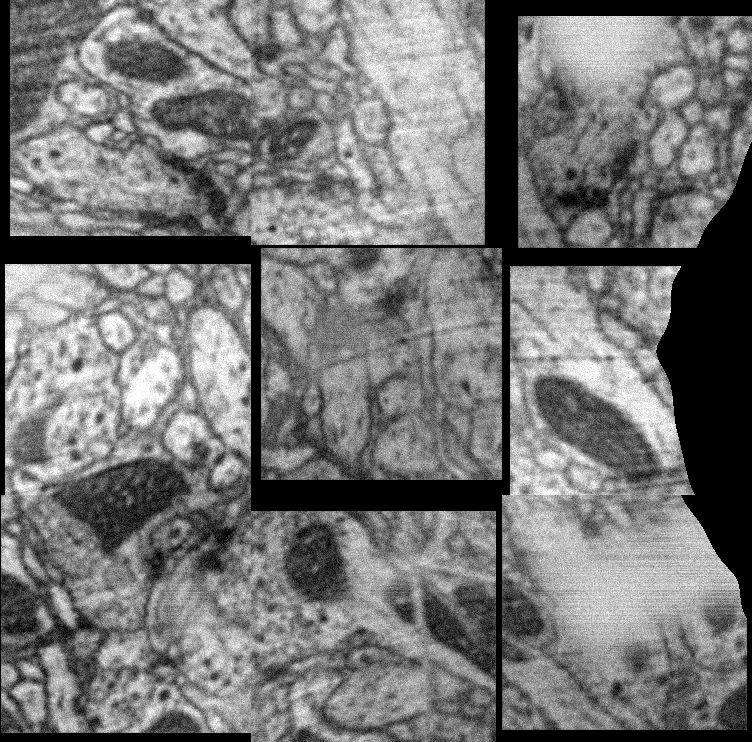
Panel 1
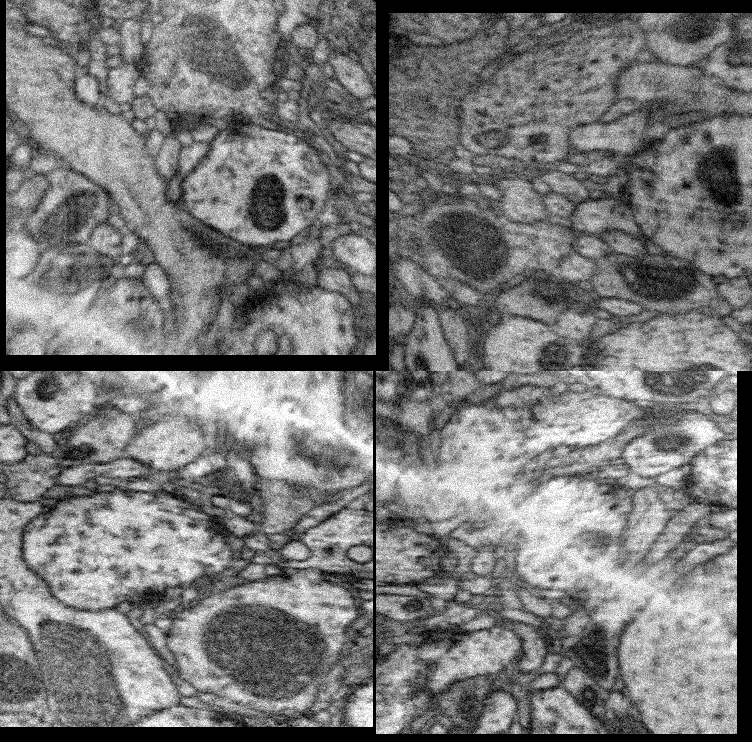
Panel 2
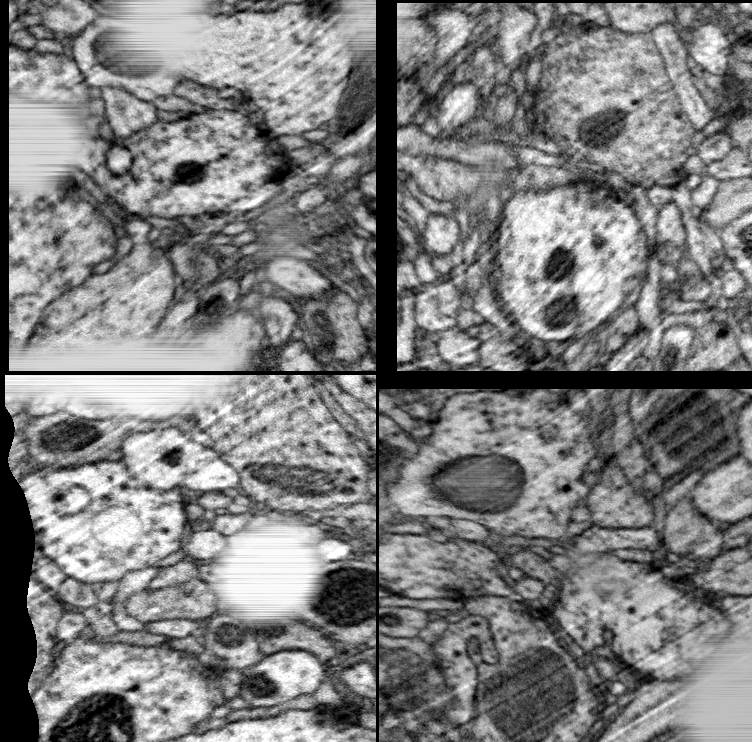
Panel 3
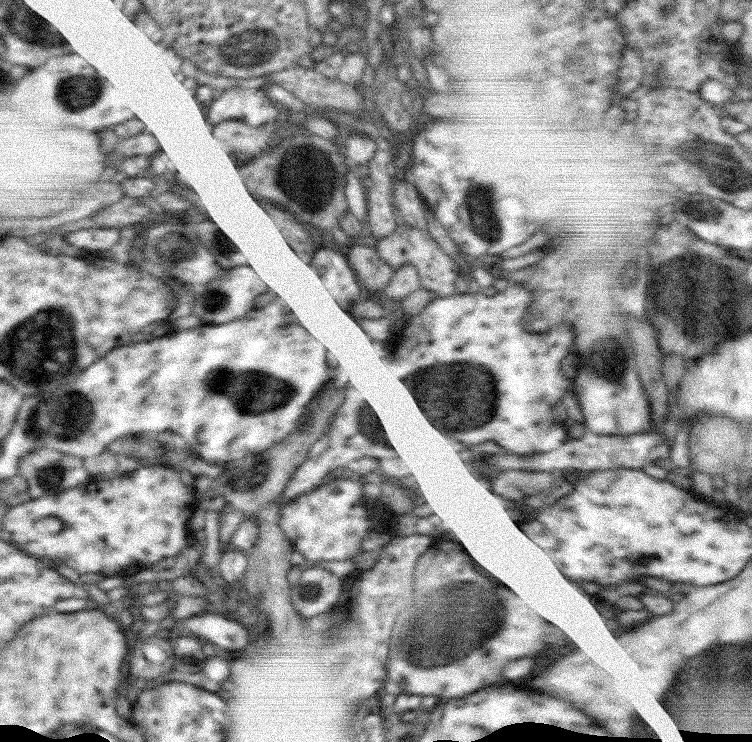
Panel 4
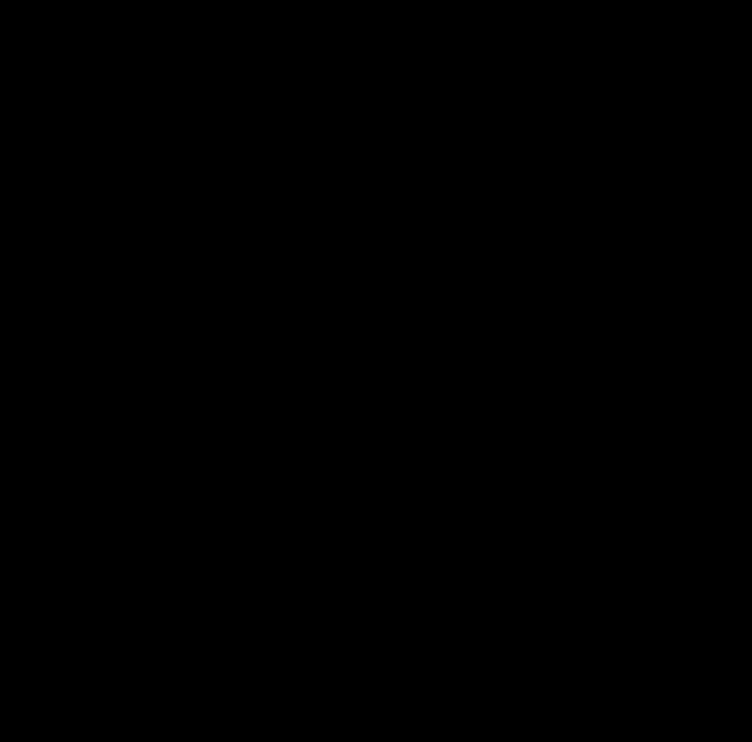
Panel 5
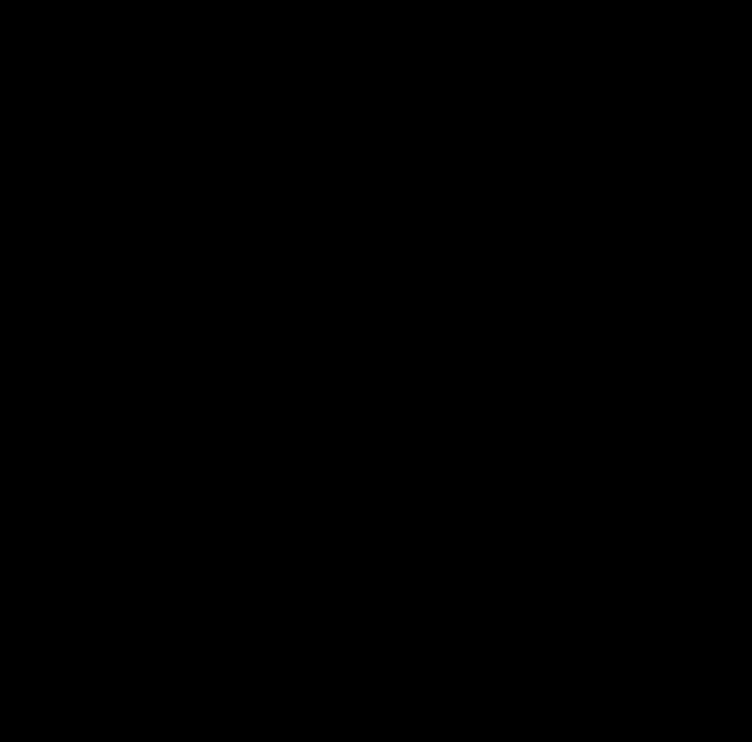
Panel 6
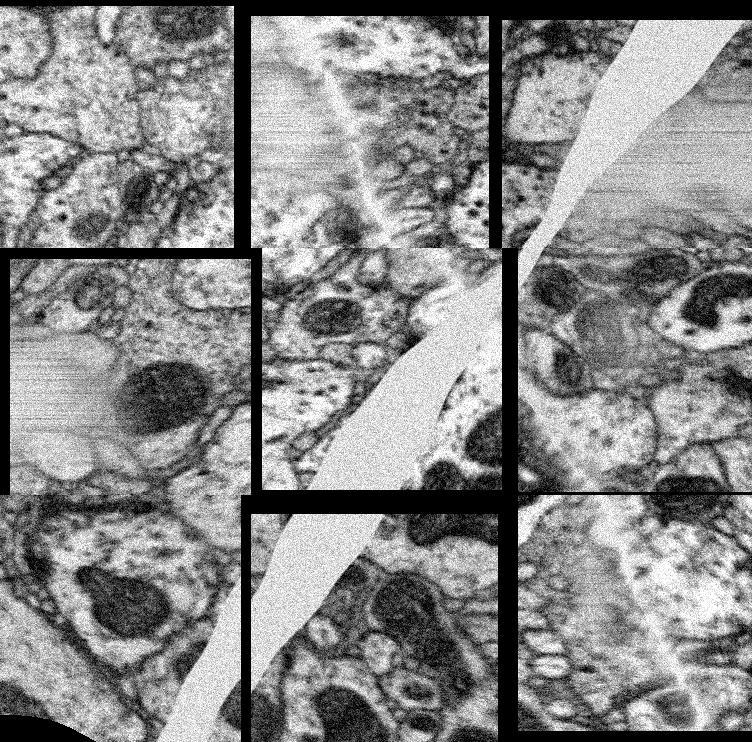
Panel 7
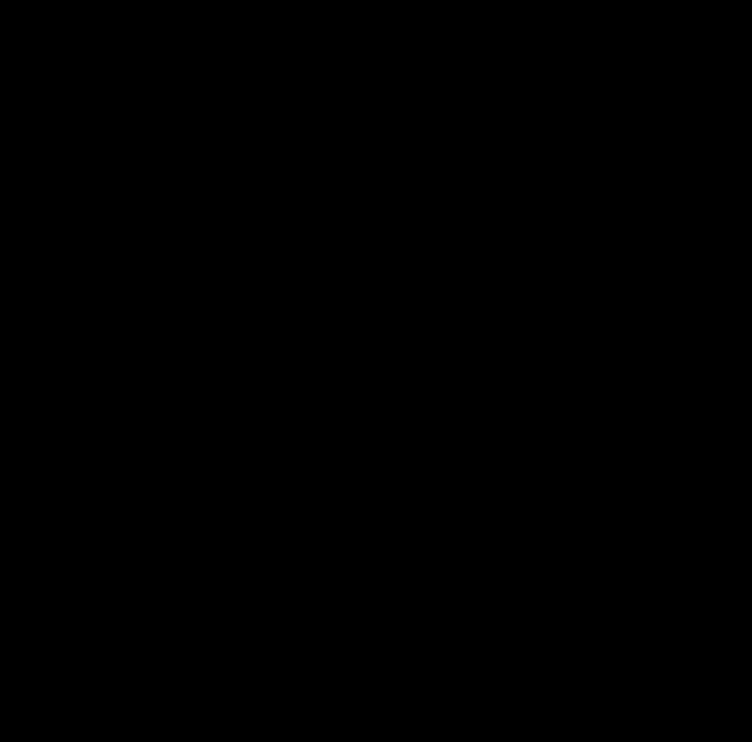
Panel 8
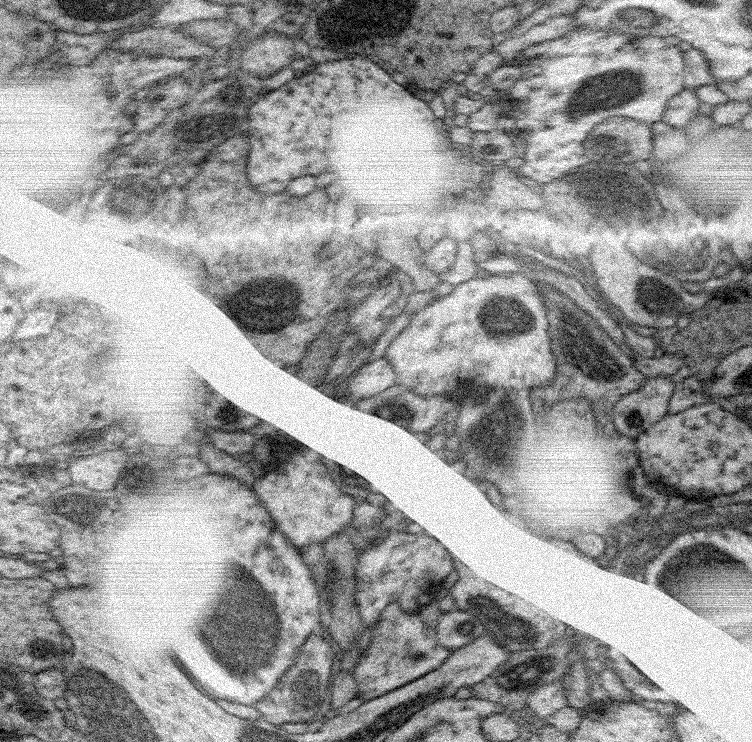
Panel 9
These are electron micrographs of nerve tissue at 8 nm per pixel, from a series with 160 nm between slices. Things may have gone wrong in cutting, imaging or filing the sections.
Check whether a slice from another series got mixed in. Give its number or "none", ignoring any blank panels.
1

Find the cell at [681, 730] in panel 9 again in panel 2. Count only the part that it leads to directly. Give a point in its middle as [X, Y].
[696, 709]

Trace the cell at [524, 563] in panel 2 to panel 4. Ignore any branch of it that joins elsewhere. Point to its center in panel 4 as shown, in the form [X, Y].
[109, 529]

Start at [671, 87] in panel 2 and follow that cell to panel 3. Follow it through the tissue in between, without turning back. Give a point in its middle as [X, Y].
[56, 441]

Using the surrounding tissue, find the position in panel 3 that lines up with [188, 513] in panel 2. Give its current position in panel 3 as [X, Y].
[601, 572]

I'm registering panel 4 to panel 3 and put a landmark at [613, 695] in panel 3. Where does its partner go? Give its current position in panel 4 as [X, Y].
[631, 608]

